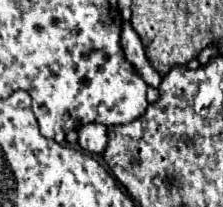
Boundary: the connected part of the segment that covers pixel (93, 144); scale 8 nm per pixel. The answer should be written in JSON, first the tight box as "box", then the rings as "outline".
{"box":[78,124,106,154],"outline":[[[86,124],[78,130],[78,144],[90,154],[102,154],[106,142],[106,128],[102,124]]]}

